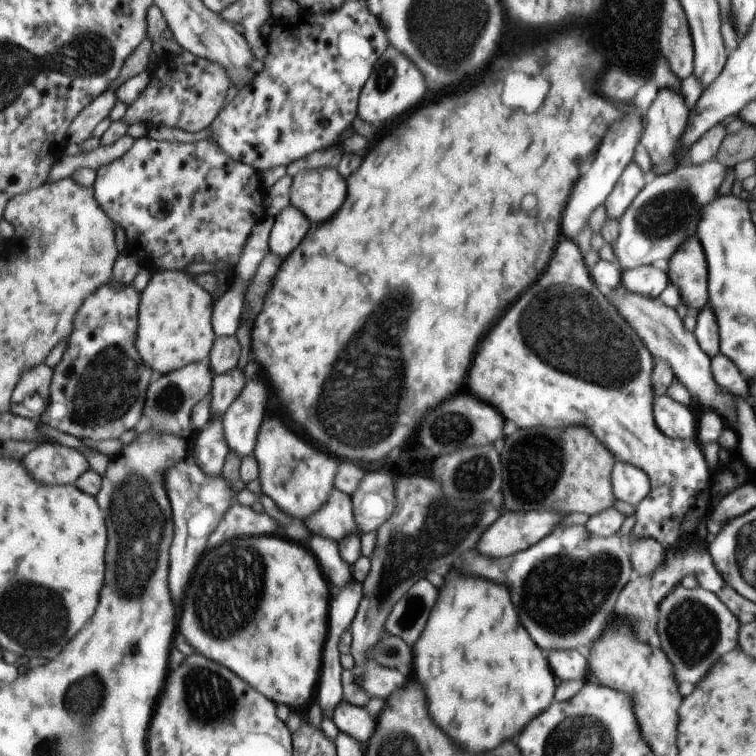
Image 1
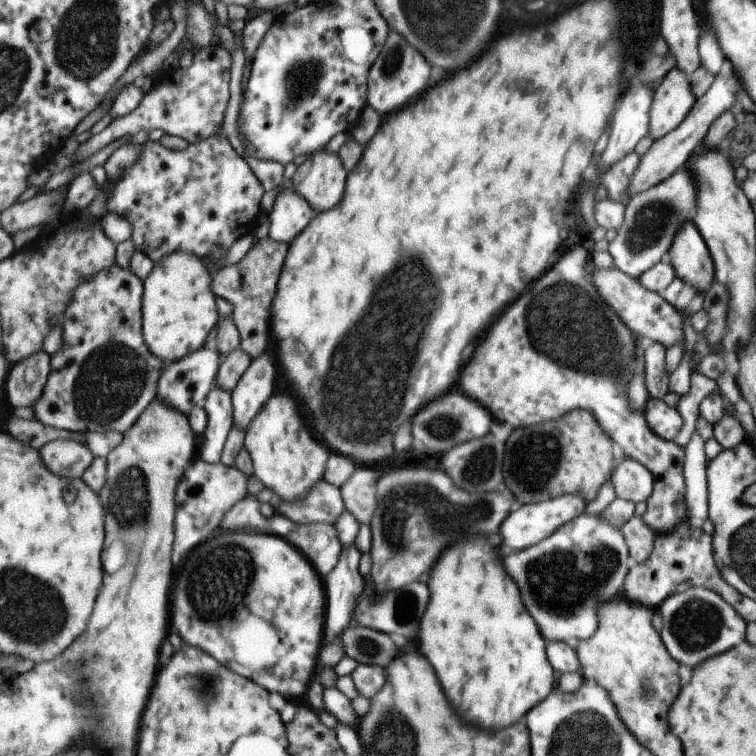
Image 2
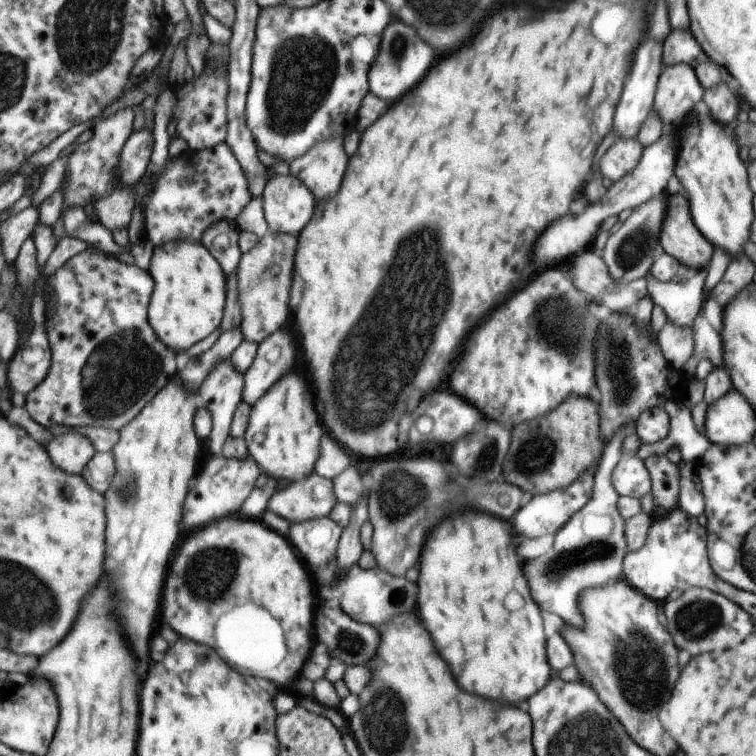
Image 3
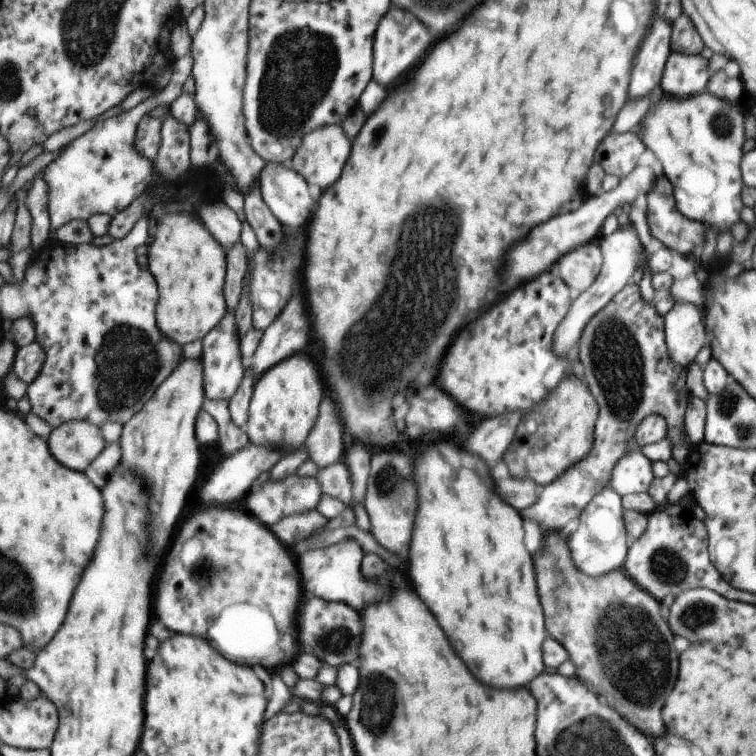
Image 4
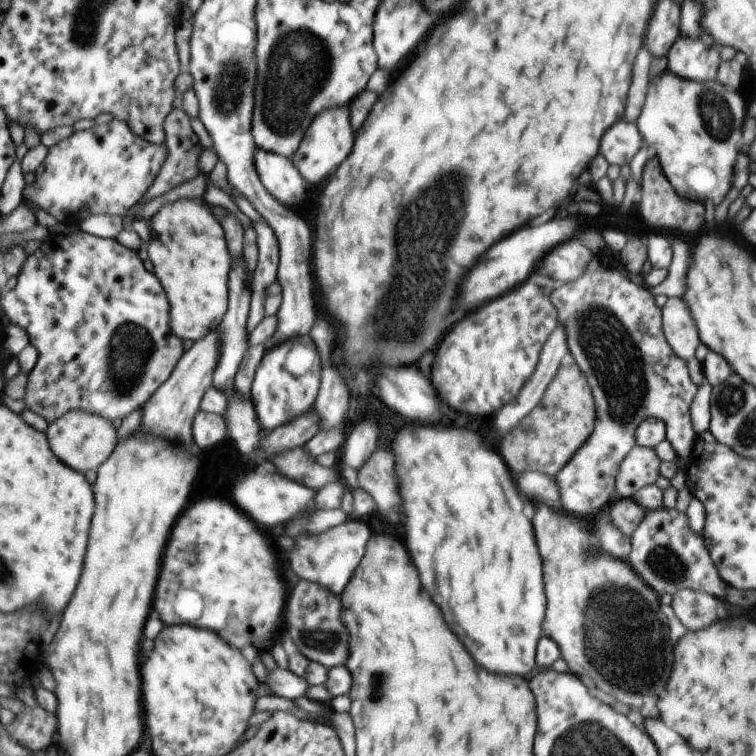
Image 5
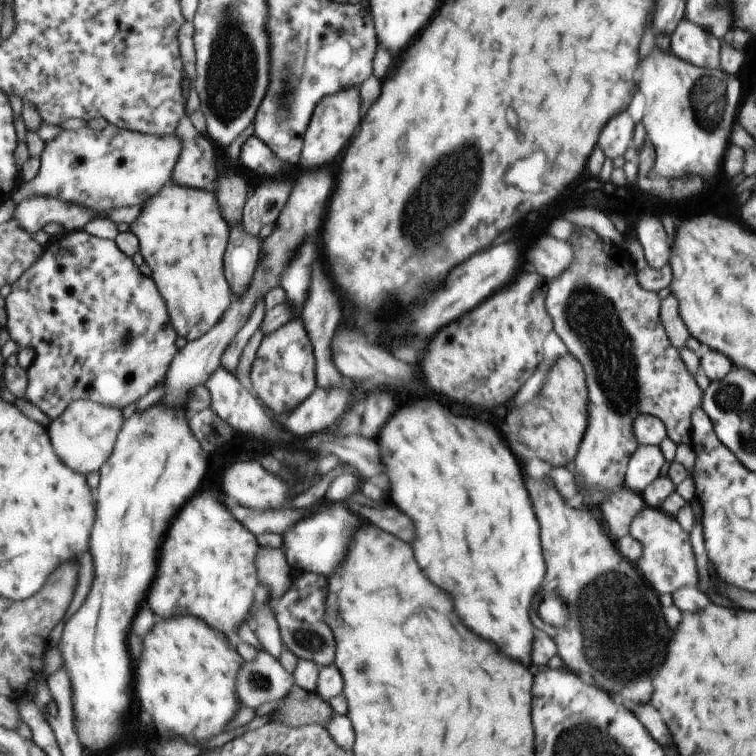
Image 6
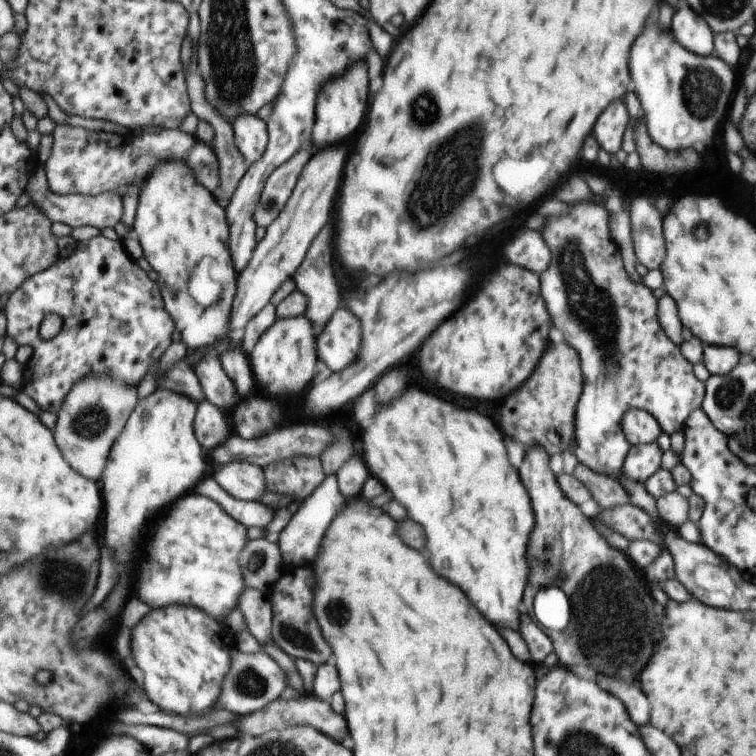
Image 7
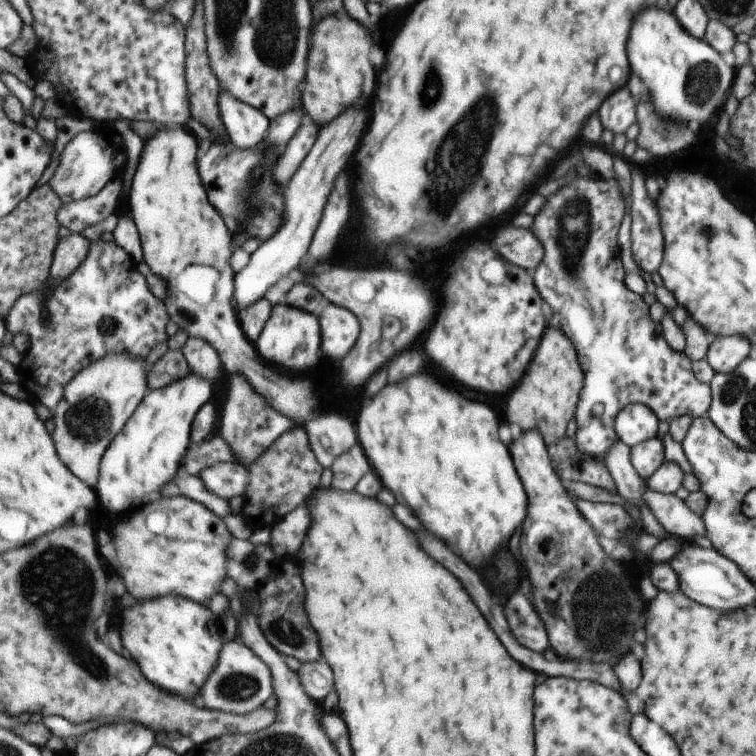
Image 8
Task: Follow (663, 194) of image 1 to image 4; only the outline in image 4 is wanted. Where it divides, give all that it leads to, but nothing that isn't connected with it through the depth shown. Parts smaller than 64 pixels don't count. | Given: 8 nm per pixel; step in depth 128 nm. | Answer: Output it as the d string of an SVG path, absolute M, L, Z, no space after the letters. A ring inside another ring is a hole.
M634 225L629 230L617 229L612 234L603 237L599 247L601 248L603 256L603 265L601 266L598 276L585 291L582 291L572 300L568 316L561 322L560 328L556 330L556 336L553 338L553 353L558 357L564 358L570 354L577 353L586 323L598 311L601 311L602 307L605 304L608 304L611 301L611 298L616 293L619 293L626 284L632 282L632 275L638 266L642 247L644 249Z

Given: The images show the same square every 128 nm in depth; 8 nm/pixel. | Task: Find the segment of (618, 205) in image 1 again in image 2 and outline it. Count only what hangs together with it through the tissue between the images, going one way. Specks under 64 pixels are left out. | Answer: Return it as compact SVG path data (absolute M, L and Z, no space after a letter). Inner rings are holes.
M635 151L611 164L601 176L601 184L608 190L608 198L619 203L628 202L631 195L627 194L630 177L639 165L640 157Z

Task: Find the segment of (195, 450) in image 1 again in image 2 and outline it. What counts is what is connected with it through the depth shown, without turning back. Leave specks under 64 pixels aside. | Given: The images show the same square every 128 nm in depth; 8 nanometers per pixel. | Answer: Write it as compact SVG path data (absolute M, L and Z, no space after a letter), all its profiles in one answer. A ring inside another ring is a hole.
M216 384L209 394L206 409L209 414L209 427L205 432L205 444L200 449L199 458L211 463L223 460L225 446L235 427L234 392Z

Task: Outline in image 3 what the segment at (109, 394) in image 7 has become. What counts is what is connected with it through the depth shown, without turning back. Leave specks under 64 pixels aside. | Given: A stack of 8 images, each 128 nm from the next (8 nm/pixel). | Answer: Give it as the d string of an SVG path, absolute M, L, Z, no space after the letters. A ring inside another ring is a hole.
M76 430L55 436L48 448L54 462L72 474L84 473L99 453L95 442Z

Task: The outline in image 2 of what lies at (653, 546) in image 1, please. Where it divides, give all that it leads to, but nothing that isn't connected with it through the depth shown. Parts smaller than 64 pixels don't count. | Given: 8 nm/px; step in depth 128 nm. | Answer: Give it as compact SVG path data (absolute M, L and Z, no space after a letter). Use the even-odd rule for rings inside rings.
M634 515L625 522L622 530L625 533L626 542L629 543L632 560L635 563L643 563L653 552L656 532L647 525L644 518L638 515Z

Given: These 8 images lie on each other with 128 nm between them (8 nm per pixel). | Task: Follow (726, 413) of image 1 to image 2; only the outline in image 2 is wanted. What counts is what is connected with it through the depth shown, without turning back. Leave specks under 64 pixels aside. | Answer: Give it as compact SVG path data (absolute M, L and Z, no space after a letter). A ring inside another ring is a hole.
M594 266L591 281L604 302L615 310L620 320L629 327L632 333L644 336L648 343L660 342L666 349L680 340L684 341L685 345L685 331L681 314L656 291L651 291L638 279L616 267L598 269Z

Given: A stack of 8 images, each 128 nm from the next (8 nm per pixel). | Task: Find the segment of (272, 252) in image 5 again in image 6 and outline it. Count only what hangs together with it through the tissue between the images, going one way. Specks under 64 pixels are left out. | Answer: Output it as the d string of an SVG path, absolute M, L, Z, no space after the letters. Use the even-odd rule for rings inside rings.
M264 300L251 317L251 321L238 333L233 344L224 353L222 357L223 365L229 371L235 371L240 366L241 358L243 357L247 344L252 340L256 332L258 332L258 329L263 326L268 311L267 304Z

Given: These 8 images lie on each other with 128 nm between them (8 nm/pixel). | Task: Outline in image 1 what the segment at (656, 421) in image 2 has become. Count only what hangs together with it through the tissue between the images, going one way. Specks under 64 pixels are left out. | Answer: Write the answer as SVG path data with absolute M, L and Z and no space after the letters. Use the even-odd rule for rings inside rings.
M668 395L658 396L654 402L654 418L658 418L657 426L670 438L673 439L695 439L696 418L691 408L686 408L682 403L676 402Z

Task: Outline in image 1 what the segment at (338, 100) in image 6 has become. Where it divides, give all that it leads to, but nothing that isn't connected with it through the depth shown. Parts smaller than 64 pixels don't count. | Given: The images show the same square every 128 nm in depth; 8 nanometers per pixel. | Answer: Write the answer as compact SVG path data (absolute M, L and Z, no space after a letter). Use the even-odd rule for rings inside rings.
M337 168L302 169L293 176L291 203L312 222L328 220L346 198L346 182Z

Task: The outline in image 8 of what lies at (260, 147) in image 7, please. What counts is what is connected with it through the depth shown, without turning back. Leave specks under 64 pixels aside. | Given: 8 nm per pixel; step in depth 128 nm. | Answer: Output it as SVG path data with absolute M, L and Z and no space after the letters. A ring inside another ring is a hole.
M221 89L219 103L222 118L233 144L240 149L257 147L268 136L271 120L262 110Z

